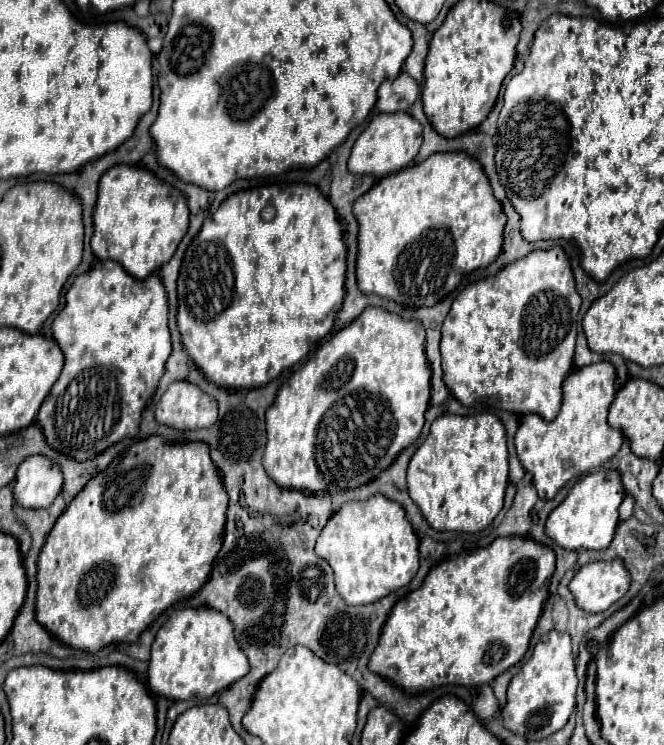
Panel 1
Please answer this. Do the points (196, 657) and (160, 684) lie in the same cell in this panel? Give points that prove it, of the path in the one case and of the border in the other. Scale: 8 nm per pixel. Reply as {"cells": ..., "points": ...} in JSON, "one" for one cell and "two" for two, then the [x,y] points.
{"cells":"one","points":[[191,647],[177,647],[162,667],[155,675]]}

